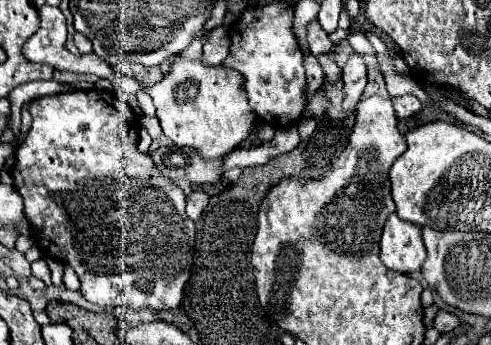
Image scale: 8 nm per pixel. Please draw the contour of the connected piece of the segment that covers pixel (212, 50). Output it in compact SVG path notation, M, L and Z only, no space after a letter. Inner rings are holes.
M218 26L210 32L208 42L204 44L204 54L202 60L210 62L210 66L214 64L222 64L230 54L230 38L228 38L228 30Z

